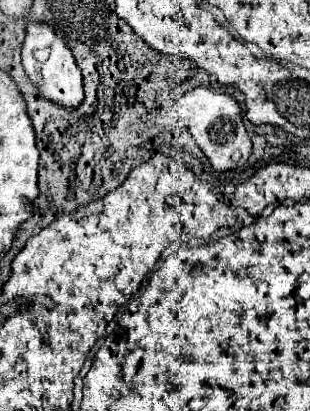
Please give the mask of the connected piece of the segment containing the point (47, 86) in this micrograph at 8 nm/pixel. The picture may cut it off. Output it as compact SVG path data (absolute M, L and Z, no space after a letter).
M27 22L25 26L25 40L21 46L23 68L31 82L41 90L41 94L53 102L59 102L65 108L75 108L83 100L83 82L81 70L75 64L73 52L63 42L61 36L53 32L53 26L45 22Z

